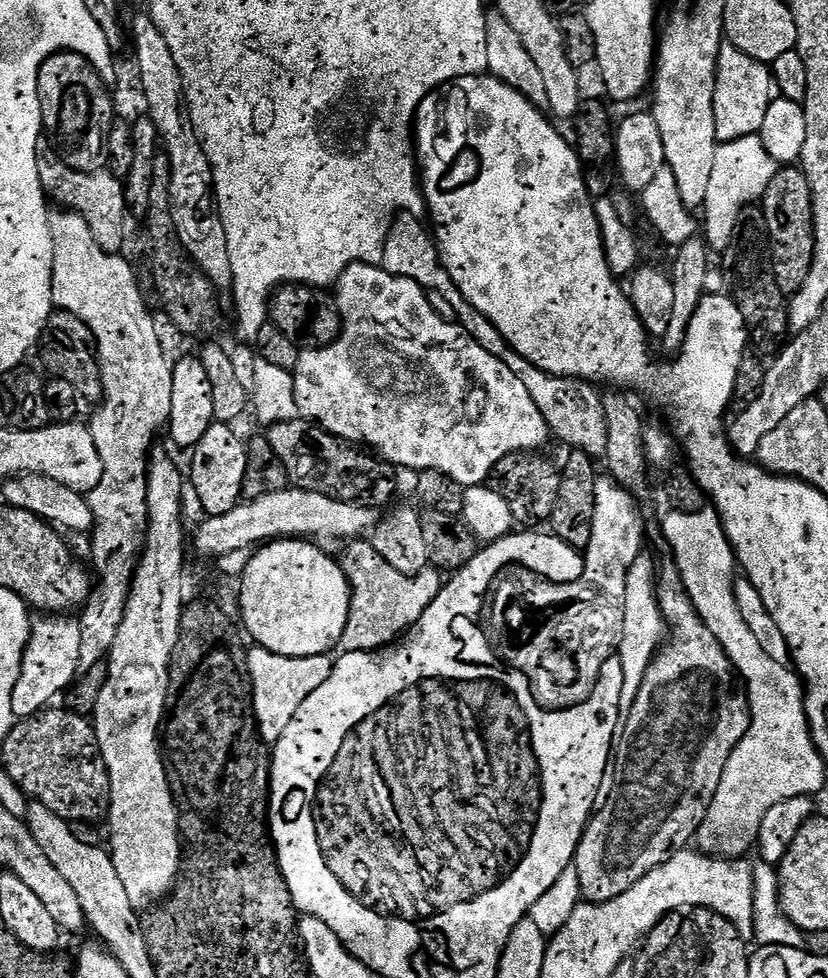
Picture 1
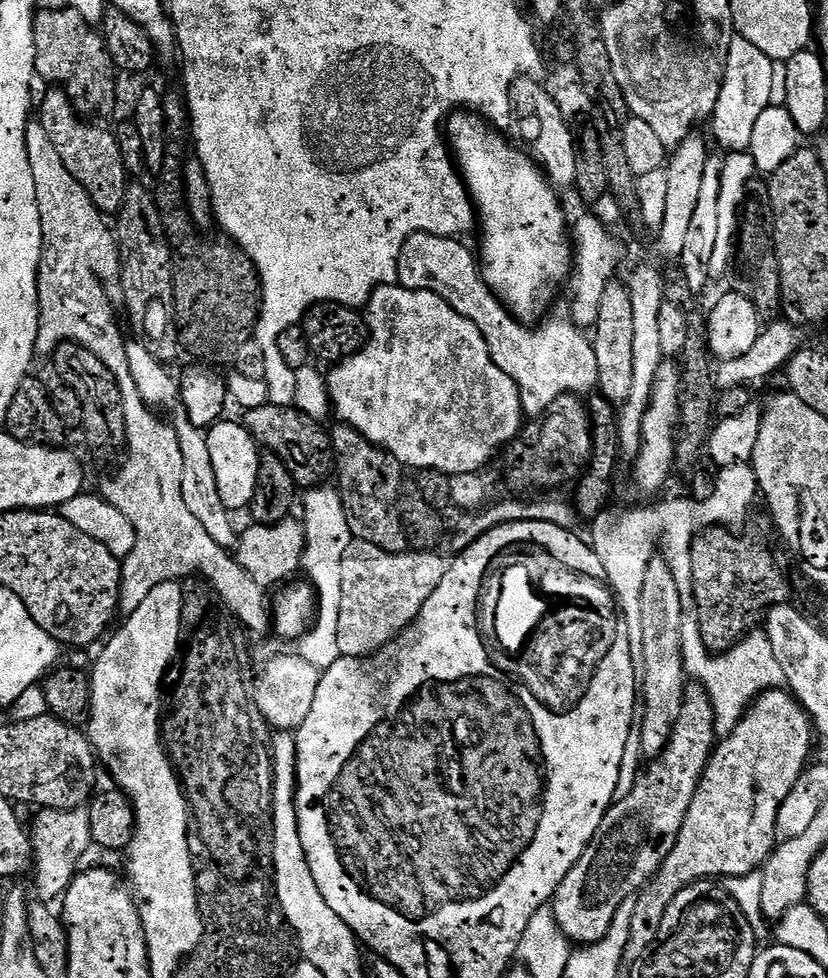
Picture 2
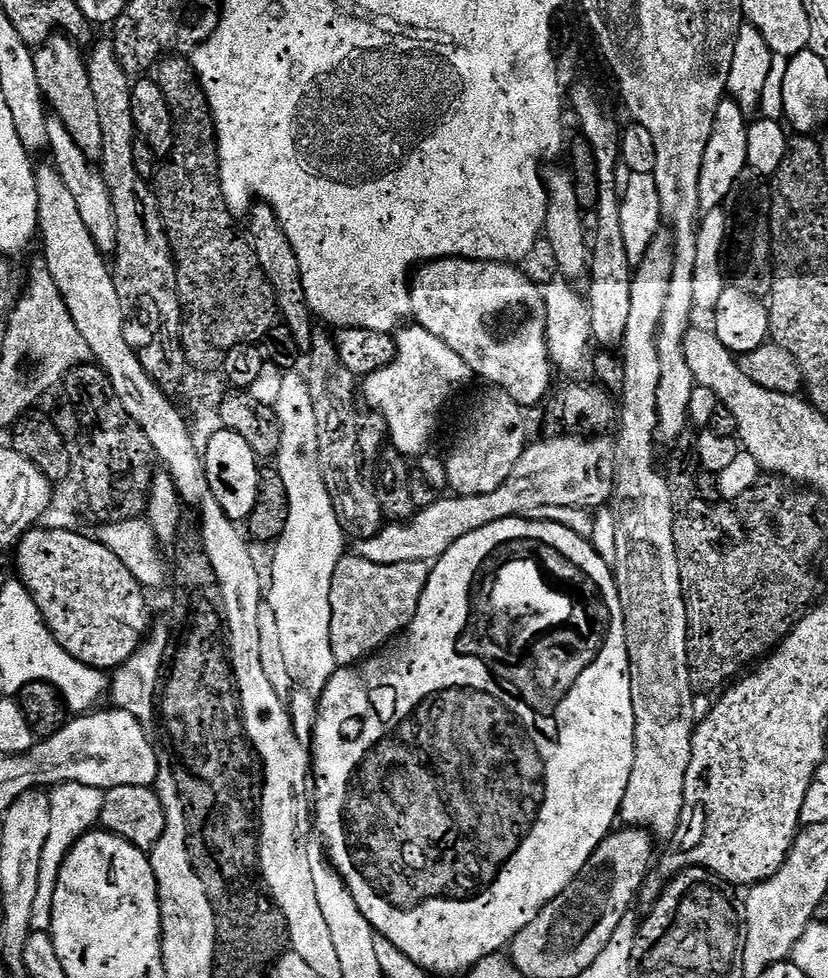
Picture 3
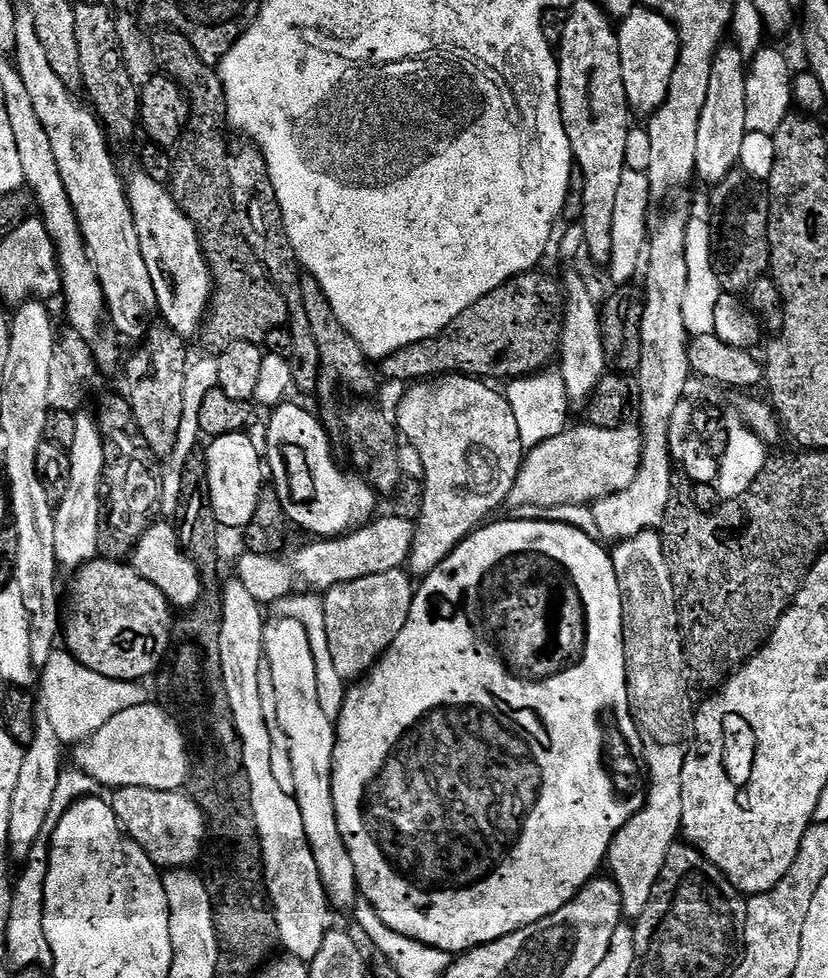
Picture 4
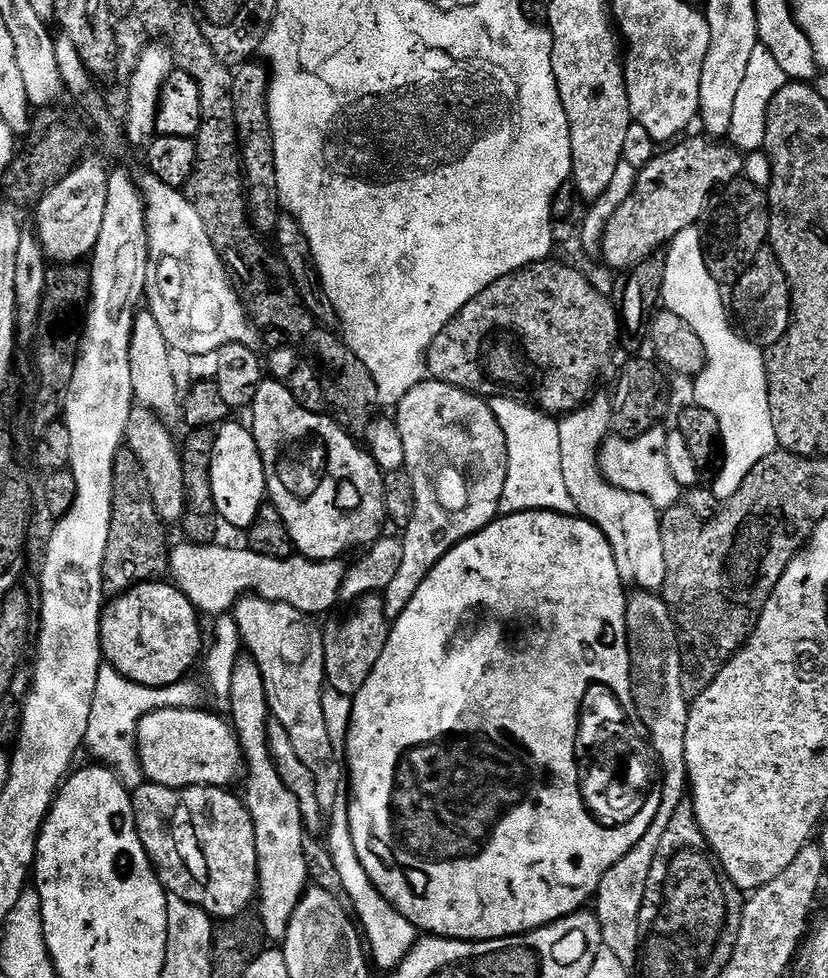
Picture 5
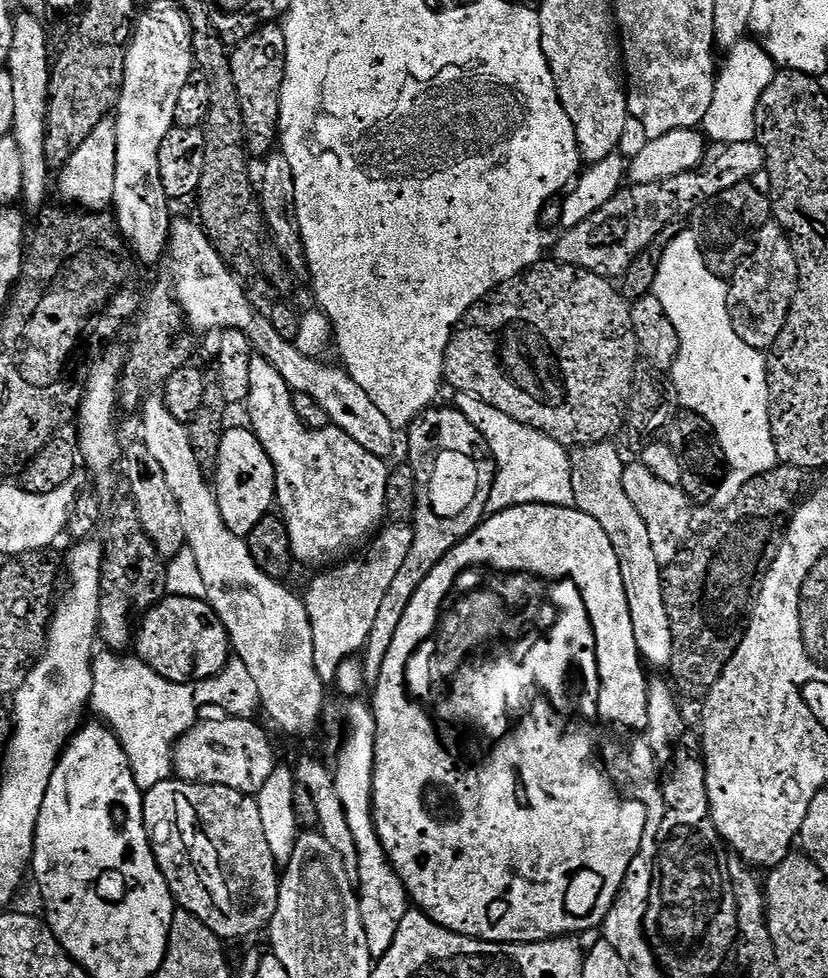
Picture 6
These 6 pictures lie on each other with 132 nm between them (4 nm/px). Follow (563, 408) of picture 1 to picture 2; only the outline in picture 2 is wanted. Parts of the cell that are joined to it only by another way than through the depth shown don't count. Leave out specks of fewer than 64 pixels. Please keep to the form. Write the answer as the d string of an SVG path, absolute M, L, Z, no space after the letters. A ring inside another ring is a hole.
M419 232L412 234L403 243L396 259L396 281L402 288L417 291L425 289L438 294L452 308L463 316L472 318L479 332L484 336L492 360L504 374L515 382L520 392L521 411L527 417L540 417L547 413L553 402L566 394L591 393L598 385L598 358L594 353L591 339L569 319L548 320L542 325L525 326L508 311L499 299L490 291L480 273L475 255L455 237L444 237Z

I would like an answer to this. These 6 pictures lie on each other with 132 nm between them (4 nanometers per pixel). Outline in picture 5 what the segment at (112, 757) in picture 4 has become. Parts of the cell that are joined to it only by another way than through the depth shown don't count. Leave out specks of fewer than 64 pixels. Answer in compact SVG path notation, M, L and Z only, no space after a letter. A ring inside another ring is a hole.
M162 708L147 713L137 728L137 751L145 777L153 784L170 788L218 787L227 789L236 779L241 779L244 754L236 730L227 719L211 716L196 708Z

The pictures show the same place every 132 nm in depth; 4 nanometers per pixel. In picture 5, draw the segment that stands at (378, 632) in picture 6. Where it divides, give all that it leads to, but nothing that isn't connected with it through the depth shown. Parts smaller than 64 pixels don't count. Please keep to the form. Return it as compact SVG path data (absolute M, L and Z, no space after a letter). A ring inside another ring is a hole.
M425 378L395 405L394 412L396 429L398 434L402 434L402 450L406 450L404 468L414 486L414 518L410 518L407 528L402 532L402 562L390 586L386 586L382 593L384 609L392 622L398 619L402 610L406 610L406 606L410 606L410 598L418 594L418 586L426 582L430 570L434 570L437 562L454 545L462 543L497 519L508 473L506 434L502 434L502 426L498 426L498 418L494 418L485 397L444 384L441 380ZM452 450L458 452L460 478L466 488L464 504L482 512L482 516L466 516L462 520L462 530L448 528L444 534L434 534L432 526L428 526L430 514L424 514L424 476L418 478L418 474L424 470L424 464L434 466L434 456L452 456ZM418 456L422 462L418 462Z

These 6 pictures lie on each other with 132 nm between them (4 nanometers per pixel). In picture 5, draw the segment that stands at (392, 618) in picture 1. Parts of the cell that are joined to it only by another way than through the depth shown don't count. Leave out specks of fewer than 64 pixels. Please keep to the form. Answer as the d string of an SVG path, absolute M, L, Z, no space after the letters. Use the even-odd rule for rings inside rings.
M383 595L361 596L355 601L353 608L356 609L345 618L344 625L333 636L324 636L324 679L327 687L350 697L356 696L358 690L366 686L366 678L370 678L374 662L382 658L382 650L386 646L390 631Z

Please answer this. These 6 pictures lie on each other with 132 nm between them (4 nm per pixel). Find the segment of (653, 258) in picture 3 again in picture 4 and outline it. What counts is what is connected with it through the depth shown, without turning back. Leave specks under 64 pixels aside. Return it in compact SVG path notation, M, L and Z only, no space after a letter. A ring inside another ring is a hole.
M649 530L631 536L628 540L621 540L611 549L610 555L614 562L614 574L618 574L618 590L622 594L622 610L624 611L624 656L628 660L628 706L632 710L632 719L636 722L636 730L638 733L638 741L644 747L643 759L646 761L646 776L650 783L646 788L646 799L644 808L634 818L630 818L622 826L622 830L618 830L618 834L610 842L608 847L608 855L606 857L606 868L609 868L610 879L618 886L618 890L622 894L622 910L624 916L629 921L635 922L640 919L642 910L646 910L646 906L650 902L650 894L654 890L654 886L658 882L658 878L662 874L662 866L666 866L666 854L670 854L670 850L678 842L678 837L681 835L682 829L682 794L680 793L680 779L682 778L682 766L686 762L686 754L692 743L694 729L696 726L696 717L694 715L694 706L690 702L690 698L686 696L681 683L681 670L685 668L683 658L686 653L684 642L682 639L682 629L680 627L680 613L678 611L678 601L676 599L676 587L672 581L670 574L670 566L668 559L664 553L664 542L661 533L656 530Z

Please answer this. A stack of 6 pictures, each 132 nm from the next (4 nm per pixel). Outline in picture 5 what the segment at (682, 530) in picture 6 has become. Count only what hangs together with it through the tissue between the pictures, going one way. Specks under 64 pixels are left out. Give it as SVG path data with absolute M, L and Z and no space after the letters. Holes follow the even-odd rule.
M657 426L641 436L609 435L600 447L600 469L614 486L627 492L642 494L657 510L677 507L682 500L682 490L670 470L670 458L666 458L668 432Z

